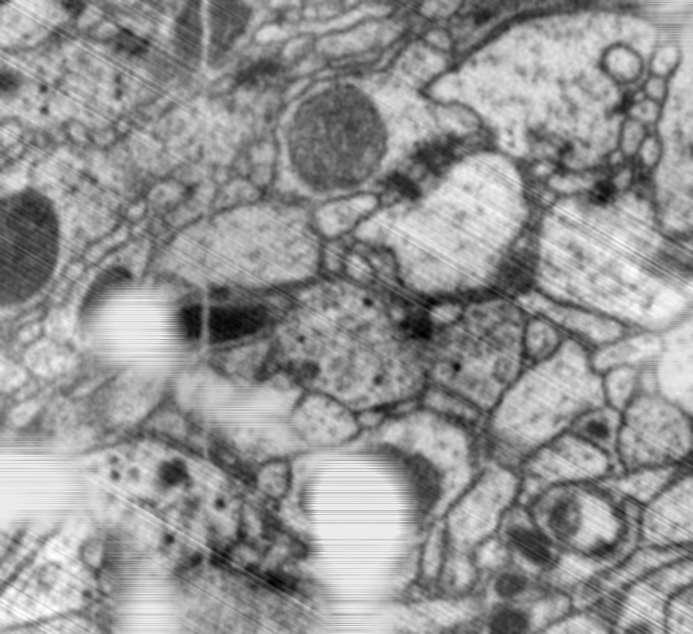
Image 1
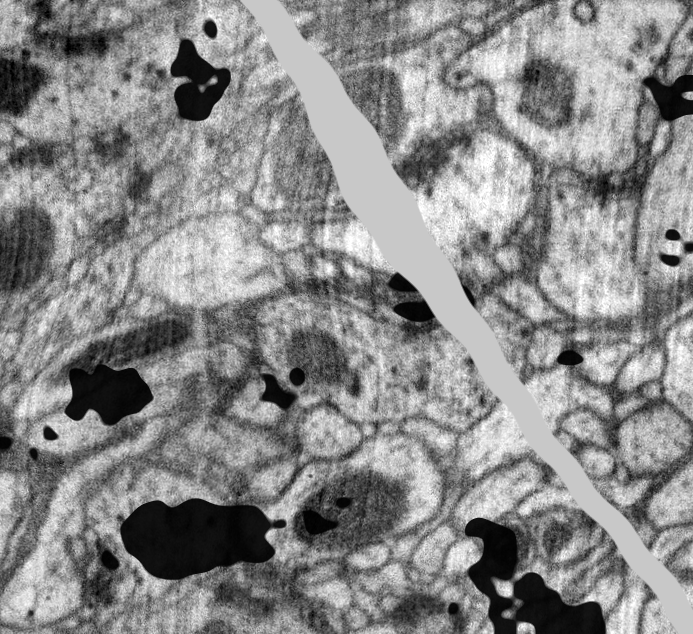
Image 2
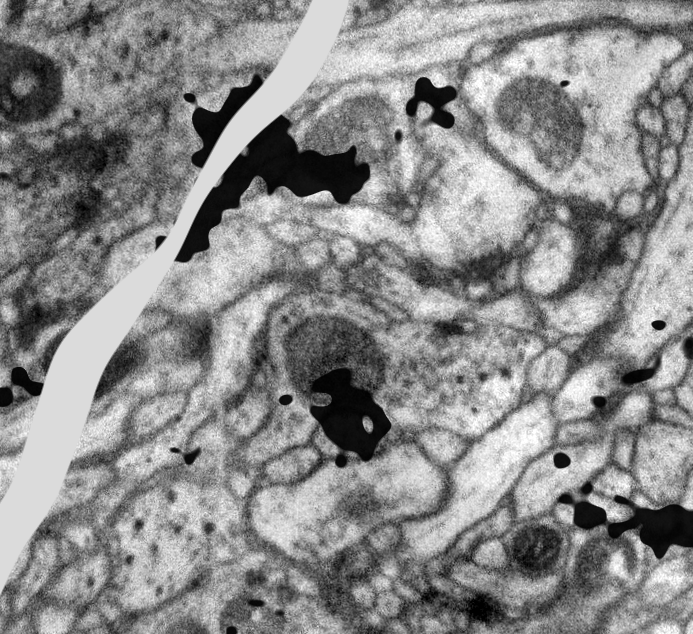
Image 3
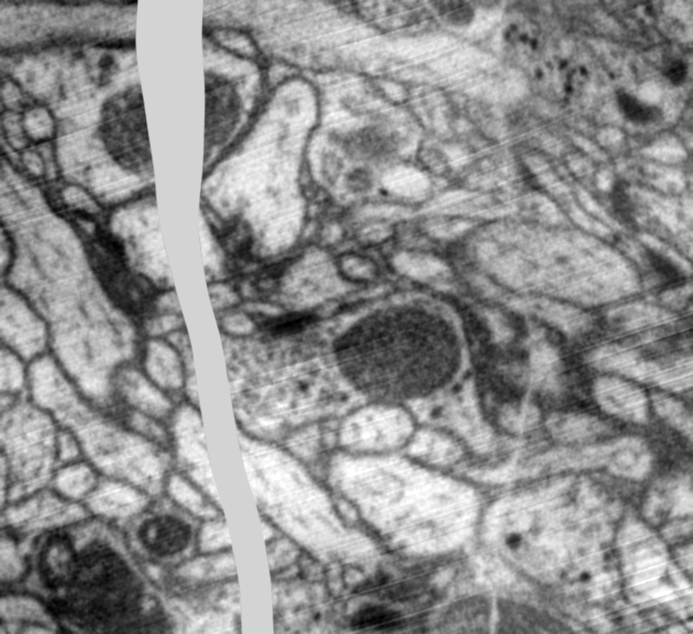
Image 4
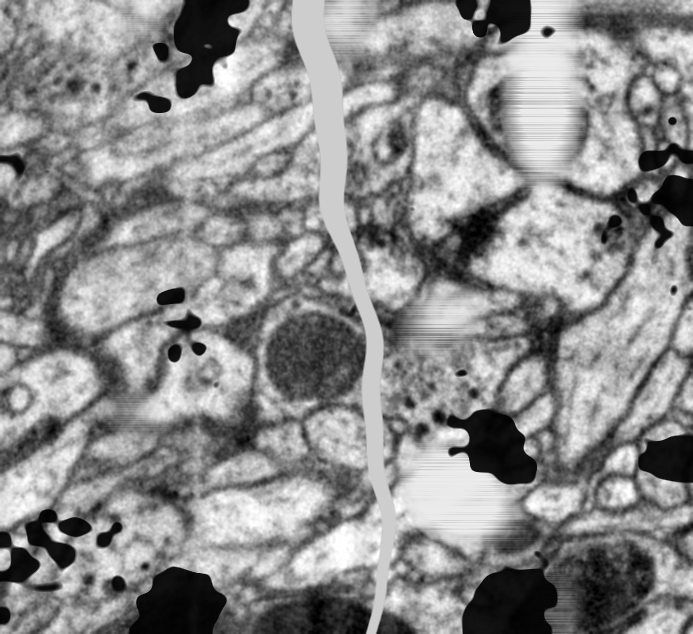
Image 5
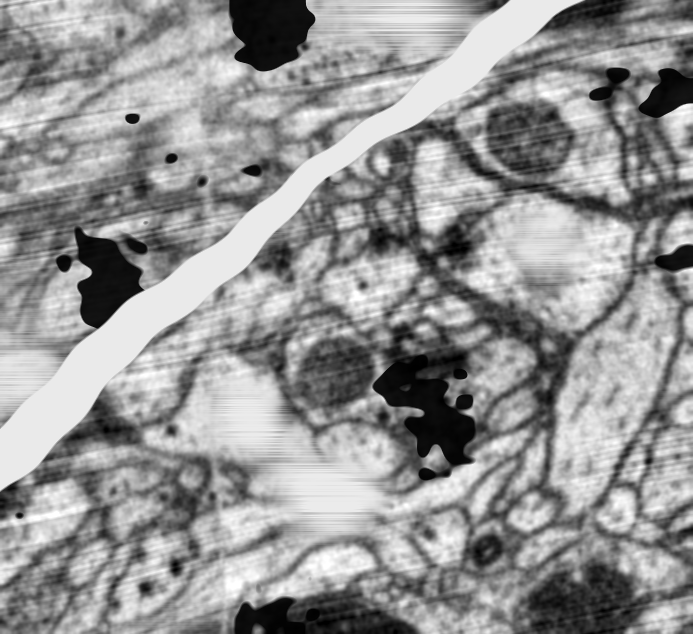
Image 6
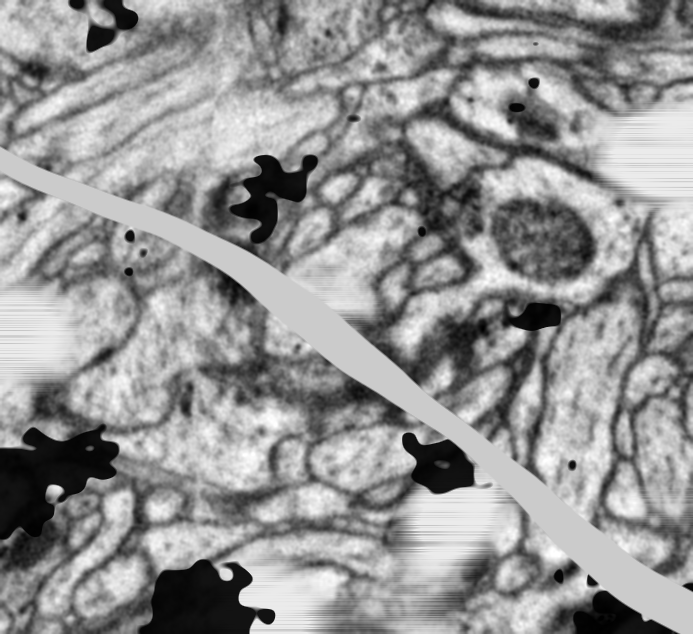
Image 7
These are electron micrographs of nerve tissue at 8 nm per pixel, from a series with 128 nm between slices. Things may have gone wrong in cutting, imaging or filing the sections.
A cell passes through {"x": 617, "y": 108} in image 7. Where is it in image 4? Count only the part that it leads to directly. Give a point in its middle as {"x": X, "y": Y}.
{"x": 37, "y": 123}

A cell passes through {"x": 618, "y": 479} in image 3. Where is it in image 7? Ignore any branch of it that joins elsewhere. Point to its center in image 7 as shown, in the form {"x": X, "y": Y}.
{"x": 627, "y": 499}

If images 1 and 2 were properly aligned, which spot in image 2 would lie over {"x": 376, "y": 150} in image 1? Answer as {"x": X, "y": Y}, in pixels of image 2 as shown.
{"x": 397, "y": 134}

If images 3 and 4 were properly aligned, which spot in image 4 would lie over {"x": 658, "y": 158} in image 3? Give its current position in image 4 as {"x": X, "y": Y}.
{"x": 41, "y": 157}

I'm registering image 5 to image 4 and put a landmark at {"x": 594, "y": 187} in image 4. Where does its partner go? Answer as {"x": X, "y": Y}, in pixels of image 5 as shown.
{"x": 105, "y": 197}

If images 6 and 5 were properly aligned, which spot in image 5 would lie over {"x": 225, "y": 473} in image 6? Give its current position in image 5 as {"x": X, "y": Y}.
{"x": 208, "y": 454}

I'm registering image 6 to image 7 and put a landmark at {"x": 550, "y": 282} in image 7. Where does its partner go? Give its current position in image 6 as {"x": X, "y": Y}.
{"x": 548, "y": 316}

